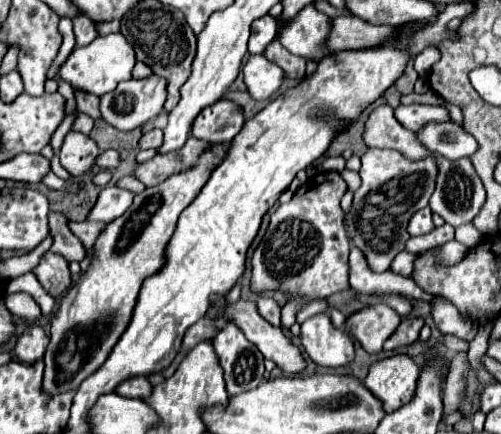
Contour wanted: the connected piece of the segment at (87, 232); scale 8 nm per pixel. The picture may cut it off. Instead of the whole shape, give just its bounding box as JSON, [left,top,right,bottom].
[70,221,106,272]

